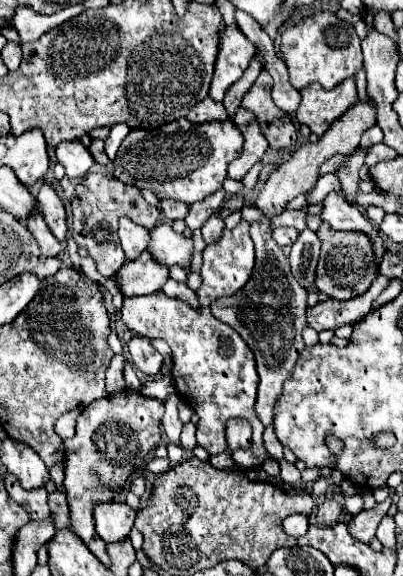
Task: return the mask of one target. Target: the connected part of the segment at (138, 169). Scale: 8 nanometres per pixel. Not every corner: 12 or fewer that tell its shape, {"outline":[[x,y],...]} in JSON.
{"outline":[[230,119],[132,129],[114,177],[192,205],[240,155]]}

